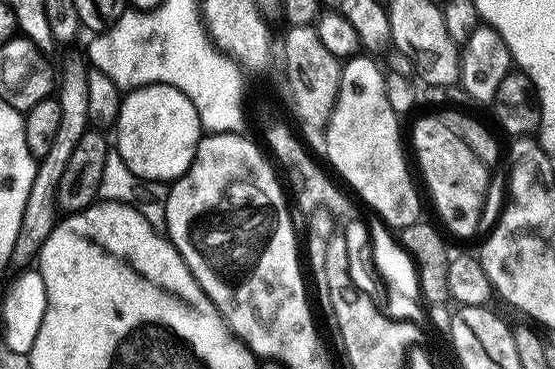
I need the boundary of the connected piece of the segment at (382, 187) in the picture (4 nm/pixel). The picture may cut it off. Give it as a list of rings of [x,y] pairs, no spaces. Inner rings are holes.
[[[367,54],[352,55],[344,61],[338,96],[327,124],[325,151],[332,168],[379,213],[376,215],[388,227],[402,228],[420,221],[419,194],[407,171],[404,139],[399,139],[401,118],[389,105],[384,86],[386,75],[376,62]]]

